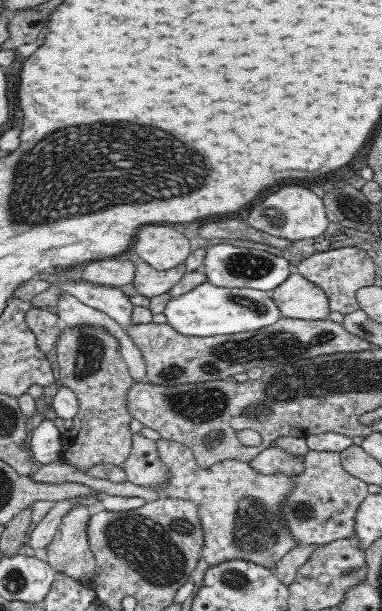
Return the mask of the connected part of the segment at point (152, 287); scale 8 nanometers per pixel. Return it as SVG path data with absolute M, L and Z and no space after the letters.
M144 261L136 263L134 268L132 280L134 288L138 290L138 294L142 294L146 298L168 292L187 273L184 263L165 271L156 270Z

